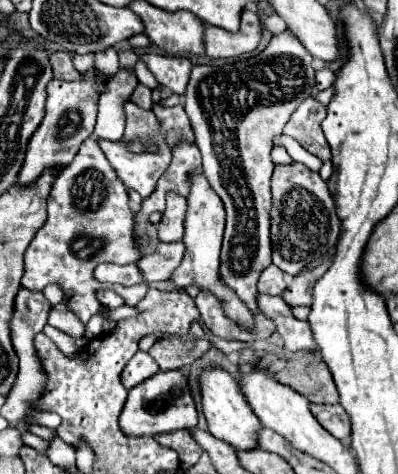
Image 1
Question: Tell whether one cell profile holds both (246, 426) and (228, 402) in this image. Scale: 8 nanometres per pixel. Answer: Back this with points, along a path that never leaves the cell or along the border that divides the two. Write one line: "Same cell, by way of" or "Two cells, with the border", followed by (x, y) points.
Same cell, by way of (233, 416)

